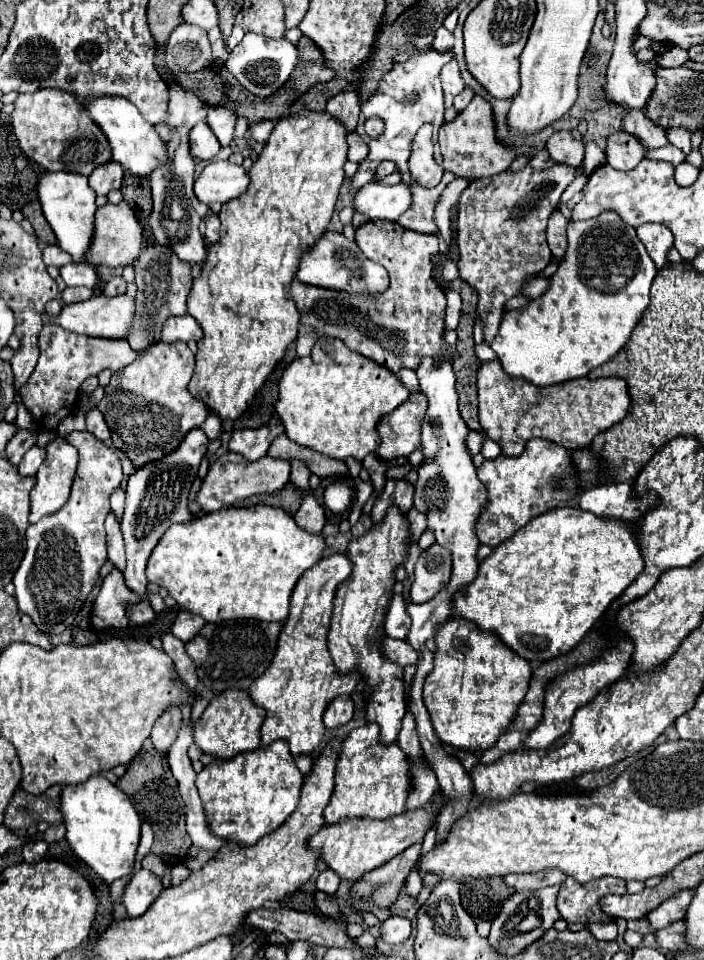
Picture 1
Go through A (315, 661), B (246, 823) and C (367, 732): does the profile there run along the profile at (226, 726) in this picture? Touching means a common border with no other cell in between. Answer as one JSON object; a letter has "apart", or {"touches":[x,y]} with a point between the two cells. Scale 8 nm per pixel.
{"A":{"touches":[264,714]},"B":{"touches":[237,754]},"C":"apart"}

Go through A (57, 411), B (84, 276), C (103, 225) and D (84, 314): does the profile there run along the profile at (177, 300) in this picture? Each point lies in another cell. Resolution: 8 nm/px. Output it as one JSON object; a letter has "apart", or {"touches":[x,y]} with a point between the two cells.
{"A":{"touches":[130,346]},"B":"apart","C":{"touches":[140,252]},"D":{"touches":[134,317]}}

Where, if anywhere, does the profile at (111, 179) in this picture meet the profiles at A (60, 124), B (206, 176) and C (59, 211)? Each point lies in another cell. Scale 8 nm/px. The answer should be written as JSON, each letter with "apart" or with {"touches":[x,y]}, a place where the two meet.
{"A":{"touches":[100,164]},"B":"apart","C":{"touches":[91,187]}}

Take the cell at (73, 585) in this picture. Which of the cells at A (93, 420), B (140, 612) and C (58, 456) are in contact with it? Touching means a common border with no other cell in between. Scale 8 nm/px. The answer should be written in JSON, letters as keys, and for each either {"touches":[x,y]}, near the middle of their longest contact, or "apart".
{"A":{"touches":[95,435]},"B":"apart","C":{"touches":[70,486]}}

